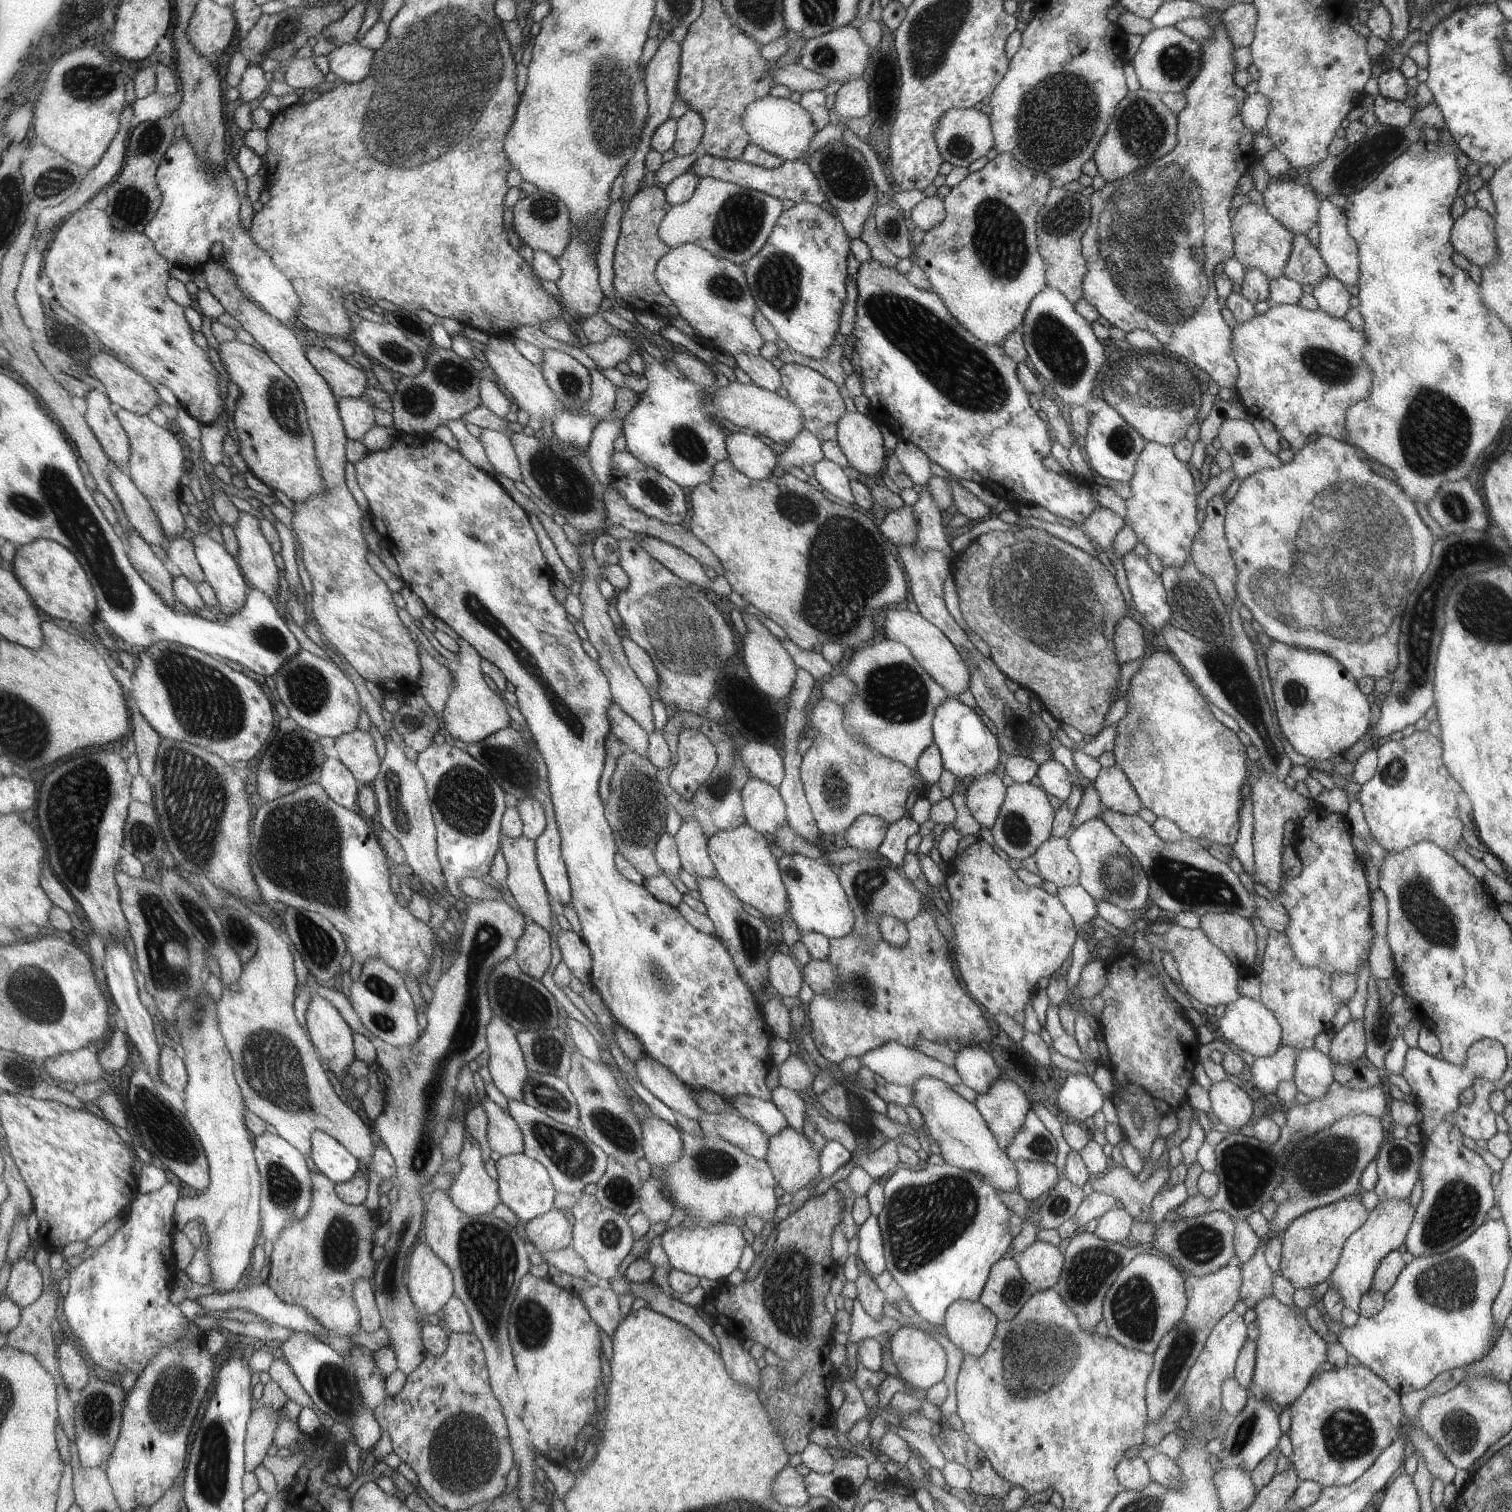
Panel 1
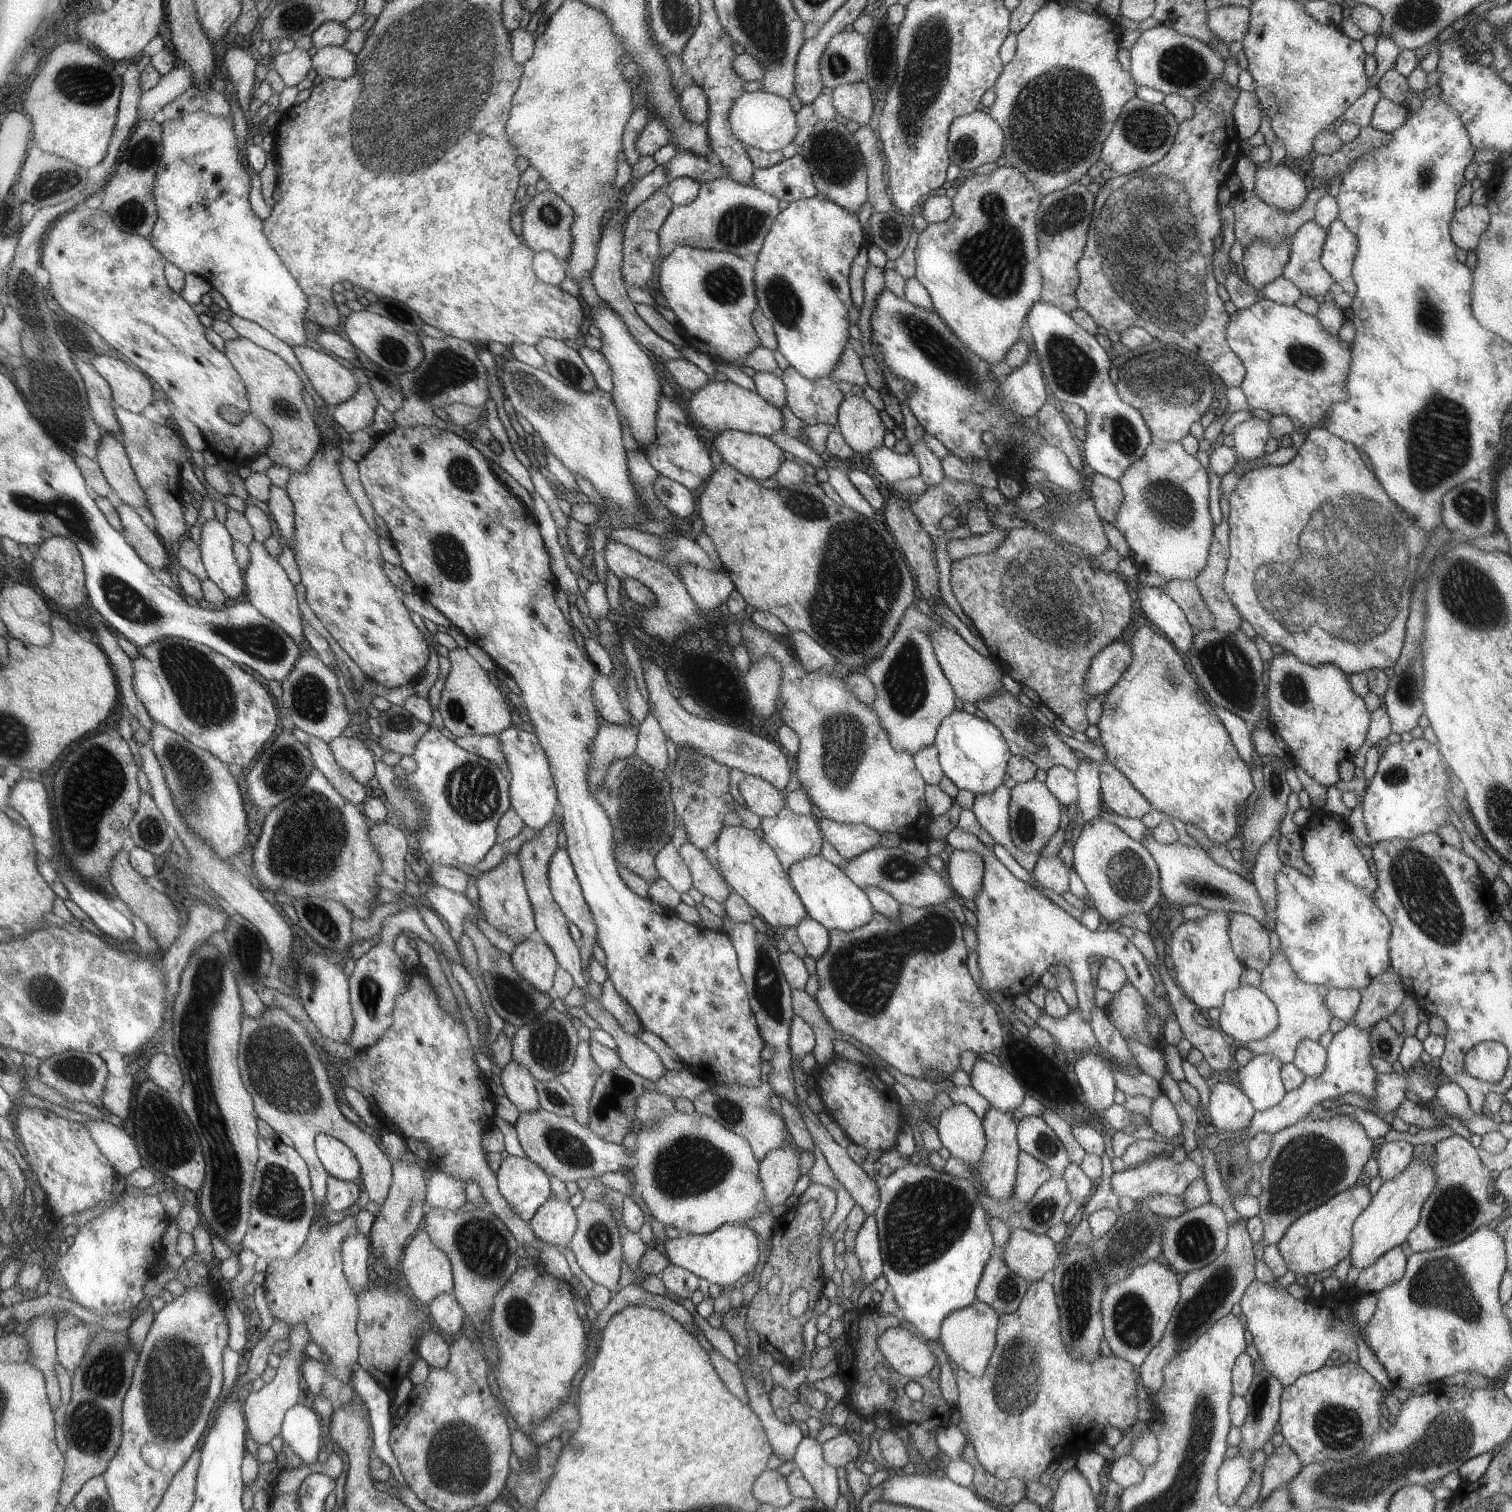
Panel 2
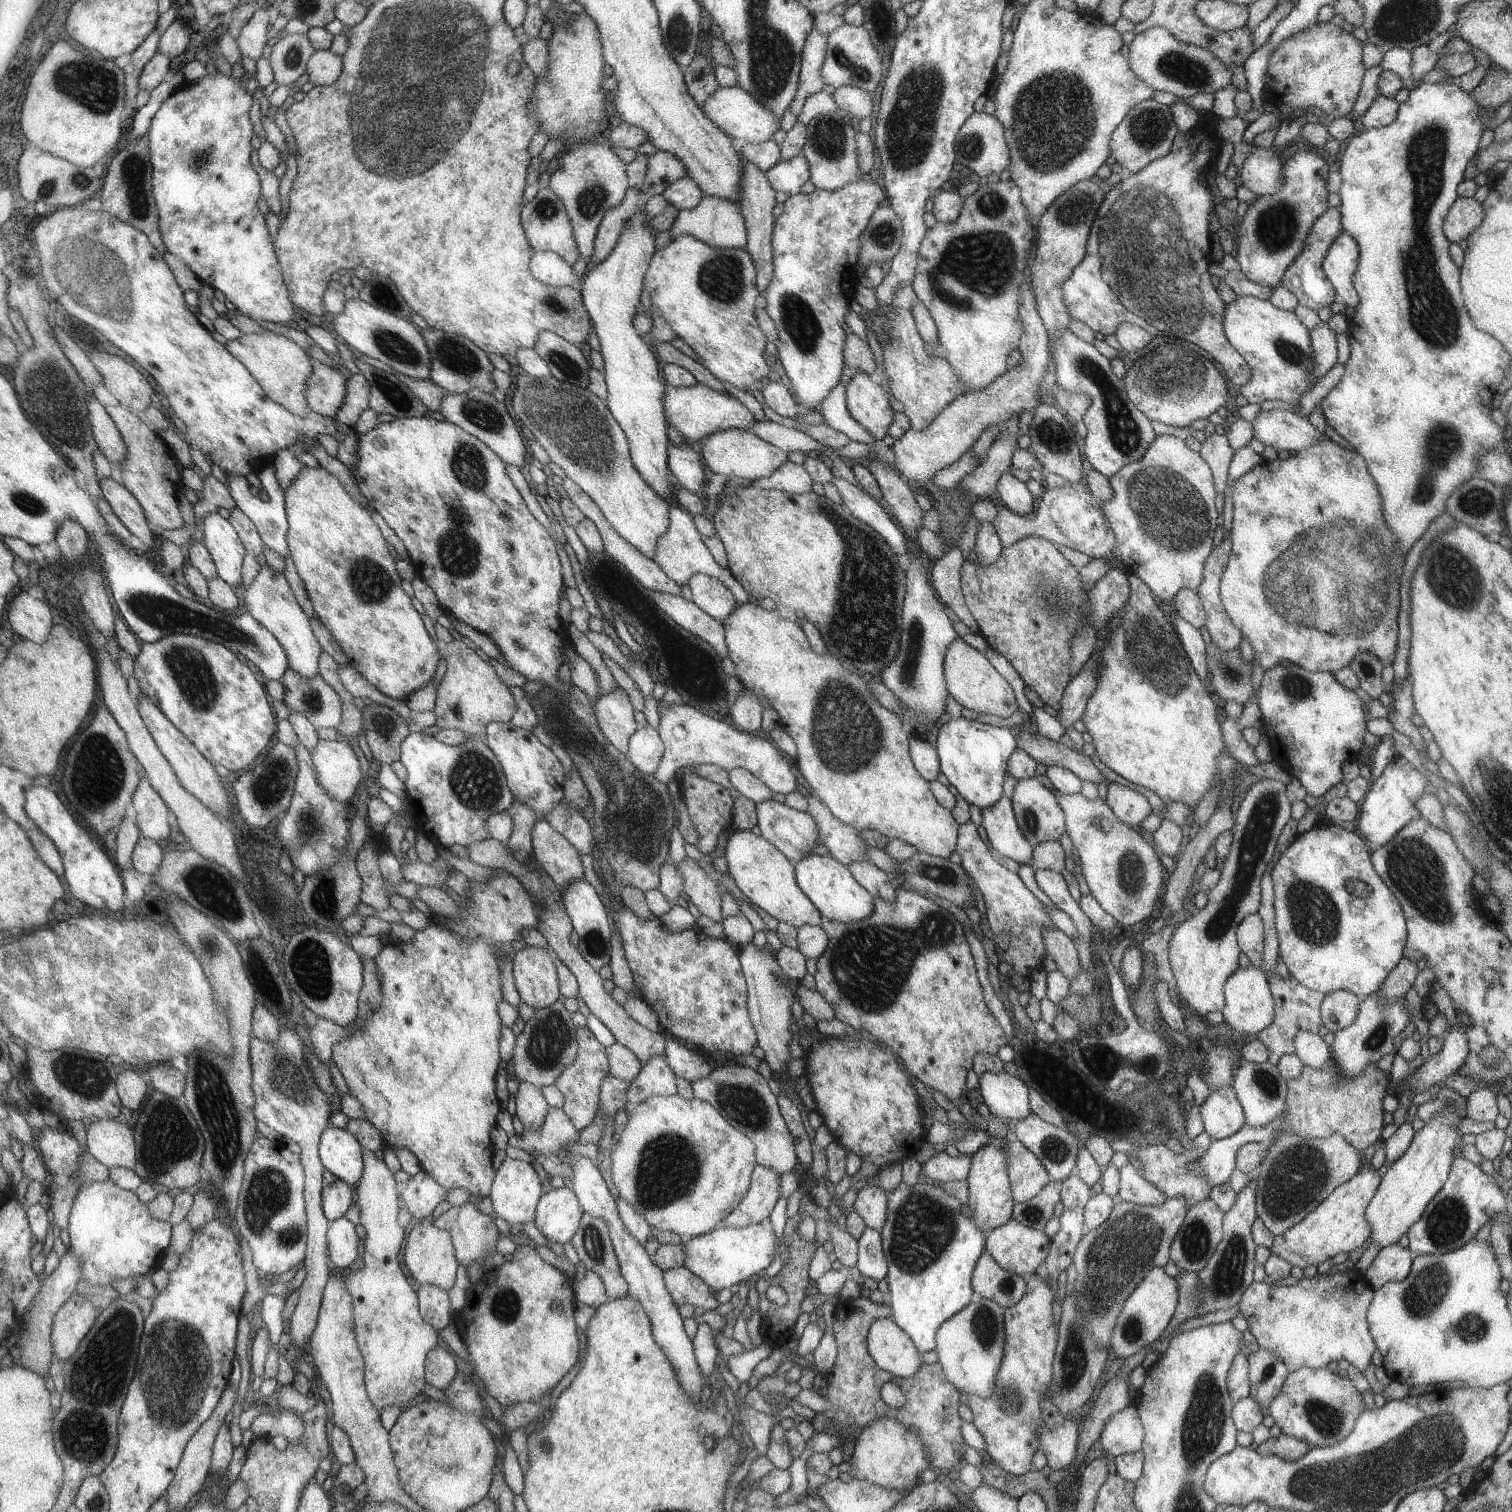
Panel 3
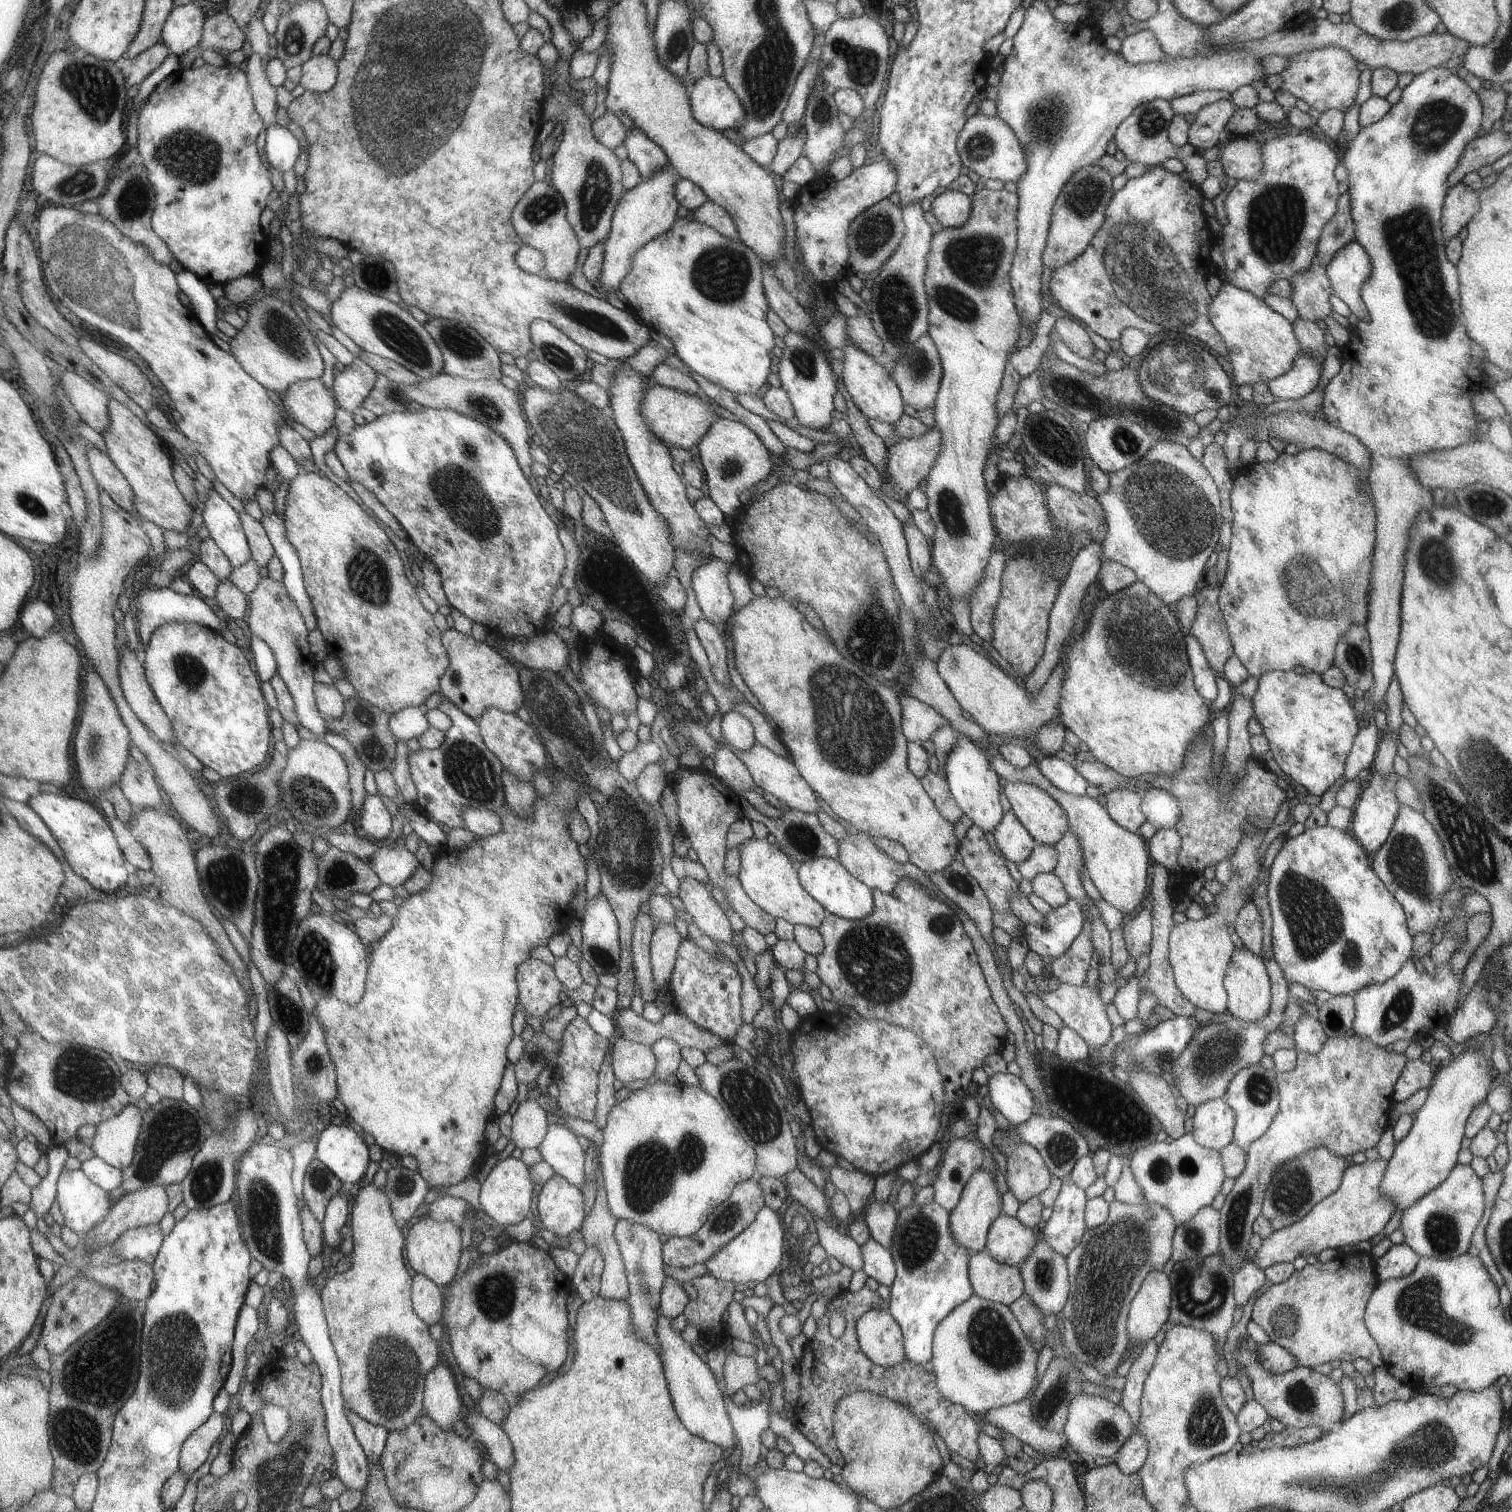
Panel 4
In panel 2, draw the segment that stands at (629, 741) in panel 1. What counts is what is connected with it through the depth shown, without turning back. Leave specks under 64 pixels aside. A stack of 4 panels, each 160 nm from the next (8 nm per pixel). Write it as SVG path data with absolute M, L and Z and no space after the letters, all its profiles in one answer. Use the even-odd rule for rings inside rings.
M598 672L594 680L594 703L603 722L627 725L632 720L631 711L624 705L611 675Z

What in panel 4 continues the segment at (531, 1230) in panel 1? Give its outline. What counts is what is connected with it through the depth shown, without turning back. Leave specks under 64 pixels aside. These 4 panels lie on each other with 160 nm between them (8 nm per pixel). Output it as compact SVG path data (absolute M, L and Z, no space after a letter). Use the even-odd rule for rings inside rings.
M555 1173L543 1185L536 1201L543 1228L556 1236L569 1236L582 1228L588 1216L585 1198L579 1186Z

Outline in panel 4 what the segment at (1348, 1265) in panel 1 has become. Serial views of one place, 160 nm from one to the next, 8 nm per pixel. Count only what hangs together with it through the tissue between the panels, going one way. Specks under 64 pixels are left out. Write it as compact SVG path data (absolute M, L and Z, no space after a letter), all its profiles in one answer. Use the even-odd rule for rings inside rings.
M1482 1045L1461 1051L1457 1057L1436 1066L1433 1078L1427 1090L1427 1098L1416 1111L1415 1120L1405 1138L1394 1142L1395 1149L1386 1164L1379 1192L1393 1202L1393 1208L1403 1213L1421 1196L1427 1195L1443 1180L1450 1176L1457 1154L1461 1149L1461 1140L1466 1120L1479 1102L1485 1102L1489 1084L1493 1077L1489 1074L1489 1060L1483 1056Z

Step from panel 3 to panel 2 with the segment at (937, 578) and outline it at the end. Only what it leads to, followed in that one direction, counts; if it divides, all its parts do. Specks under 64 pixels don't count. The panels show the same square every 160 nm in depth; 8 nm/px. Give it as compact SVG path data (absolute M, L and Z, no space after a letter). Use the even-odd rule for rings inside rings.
M993 530L982 535L973 535L963 539L949 539L946 541L946 553L951 561L959 560L964 556L988 553L992 551L1001 539L1008 533L1008 530Z

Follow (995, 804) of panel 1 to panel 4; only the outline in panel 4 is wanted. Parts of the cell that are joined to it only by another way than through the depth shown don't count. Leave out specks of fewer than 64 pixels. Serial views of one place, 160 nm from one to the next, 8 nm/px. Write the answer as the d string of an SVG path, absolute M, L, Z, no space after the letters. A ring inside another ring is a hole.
M1010 810L1003 814L992 834L999 852L1003 852L1005 859L1015 865L1027 860L1039 845Z

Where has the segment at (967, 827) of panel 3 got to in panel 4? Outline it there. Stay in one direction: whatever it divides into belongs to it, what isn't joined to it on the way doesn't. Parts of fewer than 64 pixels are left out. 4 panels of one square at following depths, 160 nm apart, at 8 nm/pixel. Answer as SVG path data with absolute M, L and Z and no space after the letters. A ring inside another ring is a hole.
M971 826L958 844L962 866L977 880L983 890L991 913L1010 910L1007 896L1017 892L1017 882L1009 876L1010 870L1003 866L1003 860L989 848L985 834Z

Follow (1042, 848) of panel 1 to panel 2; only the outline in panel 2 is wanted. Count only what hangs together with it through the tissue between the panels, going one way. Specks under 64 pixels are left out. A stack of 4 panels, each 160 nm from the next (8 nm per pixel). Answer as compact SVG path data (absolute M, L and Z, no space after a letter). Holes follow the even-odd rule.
M1038 854L1038 860L1032 871L1034 879L1039 884L1055 894L1062 894L1068 890L1067 866L1063 865L1058 855Z

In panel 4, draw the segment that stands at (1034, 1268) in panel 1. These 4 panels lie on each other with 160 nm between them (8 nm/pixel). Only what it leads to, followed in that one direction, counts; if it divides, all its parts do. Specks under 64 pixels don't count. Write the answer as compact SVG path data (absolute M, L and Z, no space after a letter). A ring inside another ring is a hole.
M1003 1213L987 1228L984 1248L995 1261L1008 1266L1018 1266L1031 1252L1037 1240L1037 1229L1027 1228L1015 1217Z

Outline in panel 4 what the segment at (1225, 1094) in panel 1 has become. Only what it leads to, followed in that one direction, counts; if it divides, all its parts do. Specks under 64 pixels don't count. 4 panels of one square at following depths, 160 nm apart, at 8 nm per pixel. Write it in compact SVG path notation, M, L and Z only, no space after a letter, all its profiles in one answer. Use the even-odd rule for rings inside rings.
M1224 1097L1207 1100L1195 1107L1191 1136L1197 1145L1219 1152L1232 1143L1234 1136L1234 1112Z

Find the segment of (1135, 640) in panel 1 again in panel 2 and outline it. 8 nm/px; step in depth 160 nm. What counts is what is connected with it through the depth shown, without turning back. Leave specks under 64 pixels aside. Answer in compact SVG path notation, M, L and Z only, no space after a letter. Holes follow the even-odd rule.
M1116 640L1103 647L1084 677L1087 692L1097 695L1110 689L1119 680L1130 660L1130 646L1125 642Z

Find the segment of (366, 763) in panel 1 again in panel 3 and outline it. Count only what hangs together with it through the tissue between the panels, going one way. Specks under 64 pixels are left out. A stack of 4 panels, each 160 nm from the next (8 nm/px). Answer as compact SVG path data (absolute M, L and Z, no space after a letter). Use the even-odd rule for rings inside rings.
M320 740L312 750L318 781L327 792L340 801L349 802L363 778L361 760L347 741Z

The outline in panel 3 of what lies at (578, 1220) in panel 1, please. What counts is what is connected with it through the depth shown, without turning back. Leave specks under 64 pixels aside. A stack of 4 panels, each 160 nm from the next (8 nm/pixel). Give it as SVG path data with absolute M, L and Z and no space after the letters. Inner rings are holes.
M584 1213L579 1231L571 1241L581 1261L603 1278L610 1298L629 1297L629 1282L622 1272L607 1220Z

